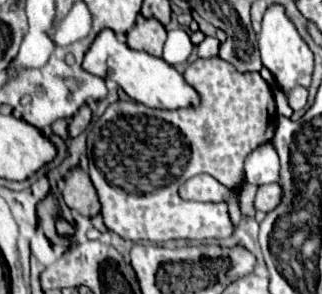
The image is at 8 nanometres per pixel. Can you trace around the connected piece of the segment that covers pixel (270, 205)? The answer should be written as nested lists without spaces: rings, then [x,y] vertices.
[[[265,184],[259,186],[255,196],[255,208],[263,212],[271,212],[283,200],[283,186],[281,184]]]

